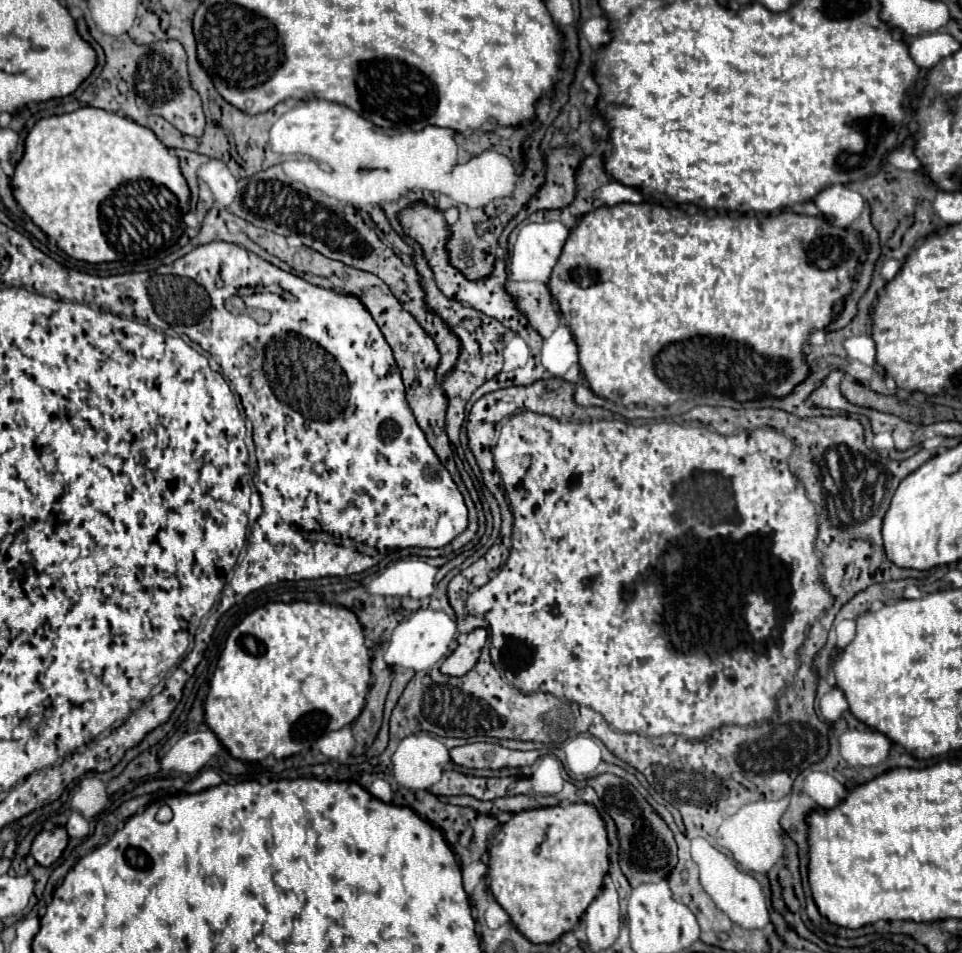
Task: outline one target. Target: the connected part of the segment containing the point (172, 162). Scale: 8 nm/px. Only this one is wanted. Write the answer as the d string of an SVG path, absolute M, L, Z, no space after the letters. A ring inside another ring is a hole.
M95 107L41 119L25 139L25 157L11 179L13 195L33 223L57 241L69 257L87 263L141 261L157 257L177 245L185 231L183 215L189 211L191 191L181 173L177 155L167 149L151 129Z

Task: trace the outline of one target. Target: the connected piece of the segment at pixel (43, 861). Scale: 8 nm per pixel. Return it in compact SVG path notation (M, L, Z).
M57 827L55 831L43 831L35 837L35 841L31 845L31 855L35 857L35 861L39 865L49 867L61 857L67 843L69 843L69 835L67 835L65 827Z

